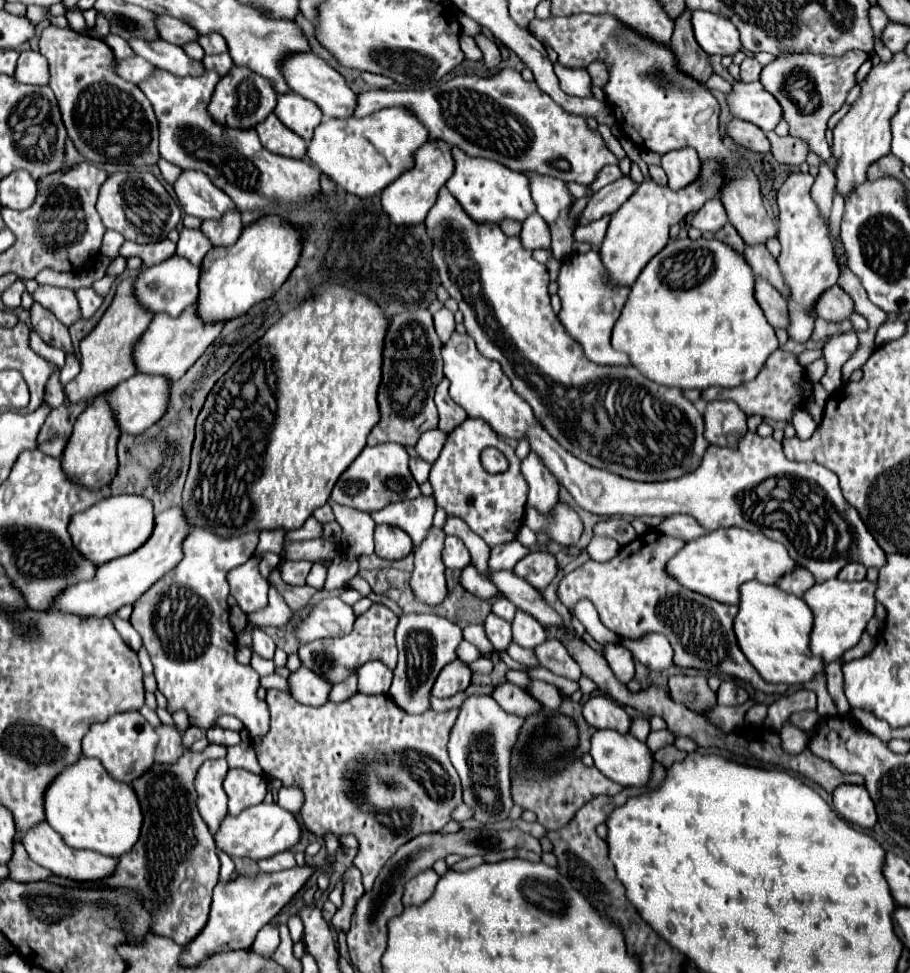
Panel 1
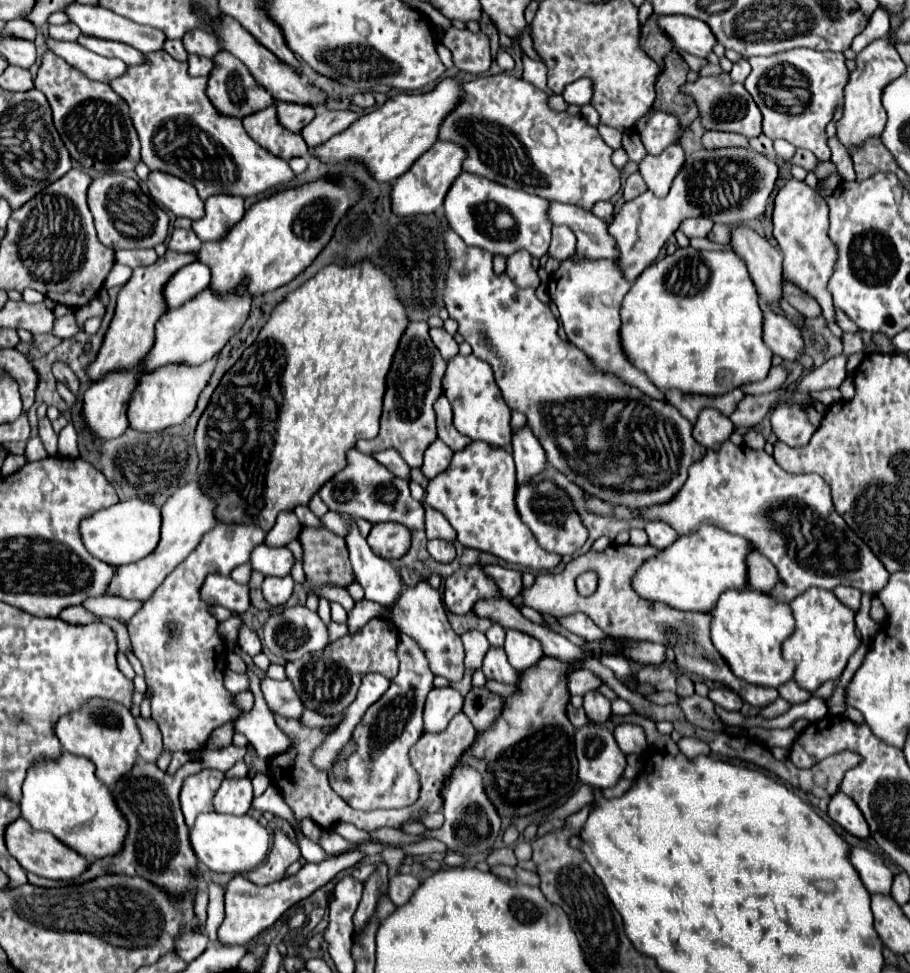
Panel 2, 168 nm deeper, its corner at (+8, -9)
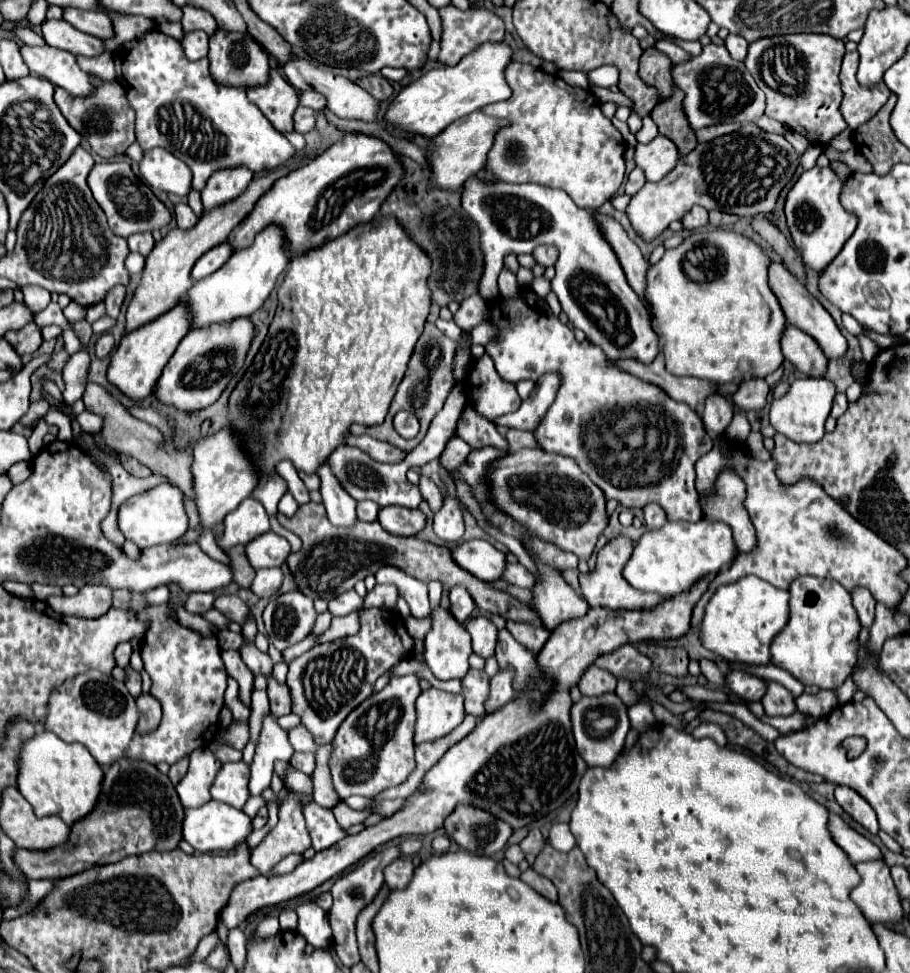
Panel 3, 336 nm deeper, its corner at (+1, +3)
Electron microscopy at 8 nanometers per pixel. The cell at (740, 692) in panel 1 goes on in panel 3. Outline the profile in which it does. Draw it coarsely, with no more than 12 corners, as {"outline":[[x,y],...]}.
{"outline":[[731,670],[729,692],[743,702],[757,702],[765,692],[763,680]]}

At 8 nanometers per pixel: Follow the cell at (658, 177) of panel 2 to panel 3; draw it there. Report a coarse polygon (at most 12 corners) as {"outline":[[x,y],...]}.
{"outline":[[661,134],[637,144],[635,162],[649,182],[675,168],[677,146]]}

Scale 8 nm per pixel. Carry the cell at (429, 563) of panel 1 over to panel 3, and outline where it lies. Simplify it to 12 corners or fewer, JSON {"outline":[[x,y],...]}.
{"outline":[[437,606],[425,662],[439,680],[469,670],[471,636]]}

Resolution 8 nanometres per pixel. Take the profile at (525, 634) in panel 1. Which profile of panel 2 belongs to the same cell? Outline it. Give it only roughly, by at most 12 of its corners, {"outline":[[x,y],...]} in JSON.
{"outline":[[506,632],[504,650],[512,668],[530,668],[542,658],[532,636]]}

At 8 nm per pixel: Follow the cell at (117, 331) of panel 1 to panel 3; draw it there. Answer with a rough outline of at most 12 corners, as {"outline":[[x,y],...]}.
{"outline":[[291,168],[251,188],[199,226],[155,244],[127,308],[125,334],[175,308],[193,264],[227,240],[255,202]]}

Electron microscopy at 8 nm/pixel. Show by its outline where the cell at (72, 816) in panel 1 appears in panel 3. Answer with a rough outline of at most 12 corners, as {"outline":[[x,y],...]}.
{"outline":[[37,732],[17,788],[35,816],[73,826],[93,812],[103,770],[83,744]]}

